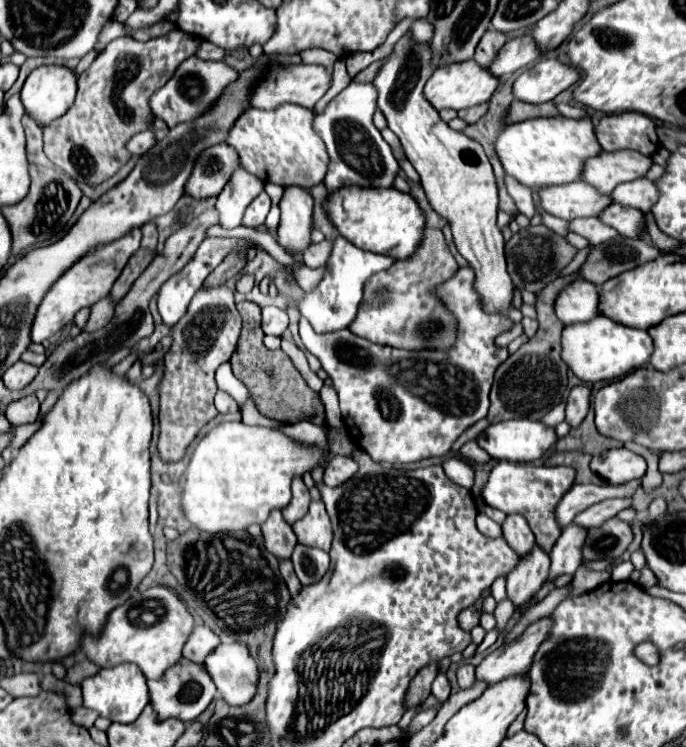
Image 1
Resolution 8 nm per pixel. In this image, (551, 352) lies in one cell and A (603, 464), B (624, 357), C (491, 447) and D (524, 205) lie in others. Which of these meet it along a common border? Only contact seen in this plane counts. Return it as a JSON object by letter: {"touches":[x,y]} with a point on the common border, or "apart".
{"A":"apart","B":{"touches":[560,349]},"C":{"touches":[515,419]},"D":"apart"}

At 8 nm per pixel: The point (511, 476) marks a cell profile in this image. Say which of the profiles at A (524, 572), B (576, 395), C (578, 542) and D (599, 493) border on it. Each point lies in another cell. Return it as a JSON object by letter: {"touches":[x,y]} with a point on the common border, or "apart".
{"A":{"touches":[541,549]},"B":"apart","C":{"touches":[555,541]},"D":{"touches":[557,505]}}

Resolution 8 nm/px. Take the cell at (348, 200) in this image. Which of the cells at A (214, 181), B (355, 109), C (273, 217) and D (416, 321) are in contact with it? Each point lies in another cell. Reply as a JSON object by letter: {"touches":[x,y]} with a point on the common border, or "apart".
{"A":"apart","B":{"touches":[361,186]},"C":"apart","D":{"touches":[424,226]}}

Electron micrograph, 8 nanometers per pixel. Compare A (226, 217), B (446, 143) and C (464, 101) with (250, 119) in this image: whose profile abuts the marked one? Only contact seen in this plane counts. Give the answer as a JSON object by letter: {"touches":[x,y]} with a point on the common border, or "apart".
{"A":{"touches":[252,174]},"B":"apart","C":"apart"}

